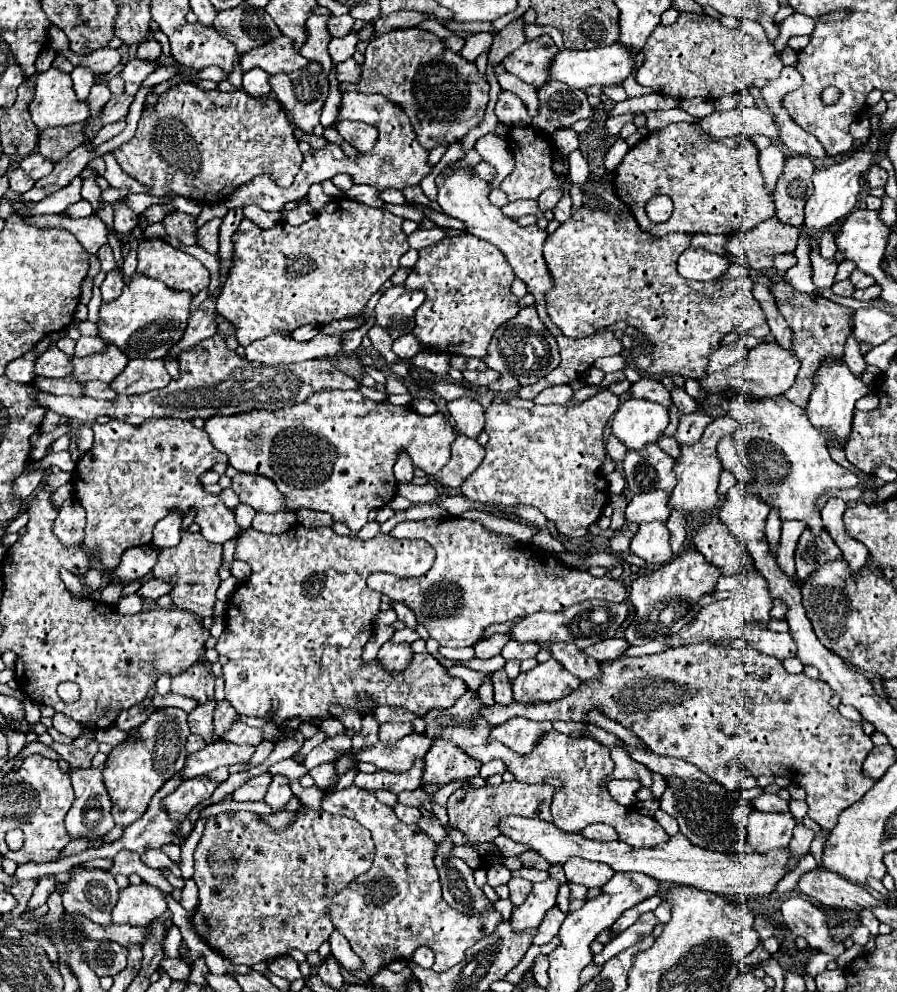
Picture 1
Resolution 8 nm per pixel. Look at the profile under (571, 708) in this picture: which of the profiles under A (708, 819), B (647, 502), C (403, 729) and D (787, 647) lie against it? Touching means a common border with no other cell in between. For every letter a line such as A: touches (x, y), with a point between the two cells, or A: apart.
A: touches (724, 787)
B: apart
C: apart
D: touches (764, 653)

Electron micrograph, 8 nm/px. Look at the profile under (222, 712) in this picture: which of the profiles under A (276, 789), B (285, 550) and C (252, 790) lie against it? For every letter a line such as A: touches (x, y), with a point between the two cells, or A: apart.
A: apart
B: touches (232, 706)
C: apart

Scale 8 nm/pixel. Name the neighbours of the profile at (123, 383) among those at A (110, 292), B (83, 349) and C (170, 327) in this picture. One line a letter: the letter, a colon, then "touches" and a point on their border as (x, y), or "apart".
A: apart
B: apart
C: touches (146, 358)

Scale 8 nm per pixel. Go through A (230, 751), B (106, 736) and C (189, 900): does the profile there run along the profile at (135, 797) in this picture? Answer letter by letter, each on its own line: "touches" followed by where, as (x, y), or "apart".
A: touches (185, 762)
B: touches (120, 743)
C: apart

